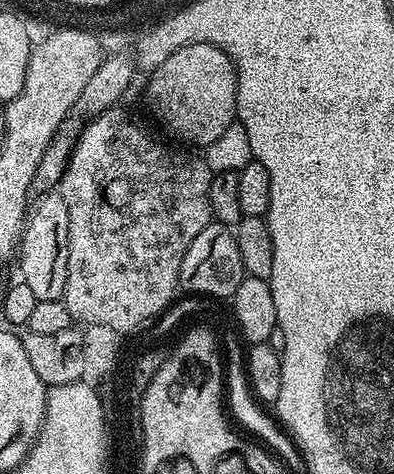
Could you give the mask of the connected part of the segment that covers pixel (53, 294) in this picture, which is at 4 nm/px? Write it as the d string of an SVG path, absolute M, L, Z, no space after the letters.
M47 191L37 196L38 200L33 200L32 210L29 212L28 218L25 220L22 233L20 236L20 256L22 255L22 275L21 282L28 285L28 289L32 289L32 293L36 293L38 301L52 301L53 299L61 299L64 293L64 281L68 277L68 205L64 205L64 197L57 191Z

